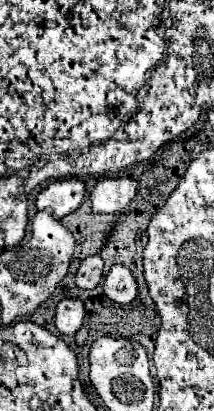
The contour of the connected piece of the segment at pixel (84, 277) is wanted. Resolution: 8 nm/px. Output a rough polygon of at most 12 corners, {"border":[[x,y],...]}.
{"border":[[95,254],[75,272],[77,288],[89,290],[103,276],[103,260]]}

